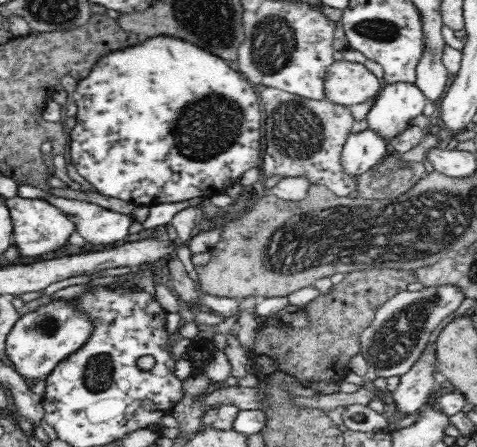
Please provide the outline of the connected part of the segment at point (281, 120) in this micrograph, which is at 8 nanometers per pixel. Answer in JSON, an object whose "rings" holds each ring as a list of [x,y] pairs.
{"rings":[[[273,87],[261,88],[261,102],[265,108],[265,152],[263,166],[259,169],[266,178],[306,178],[310,184],[323,185],[337,196],[348,196],[356,189],[358,177],[351,175],[341,165],[341,152],[347,138],[352,135],[355,117],[350,107],[333,104],[329,99],[303,98]]]}

